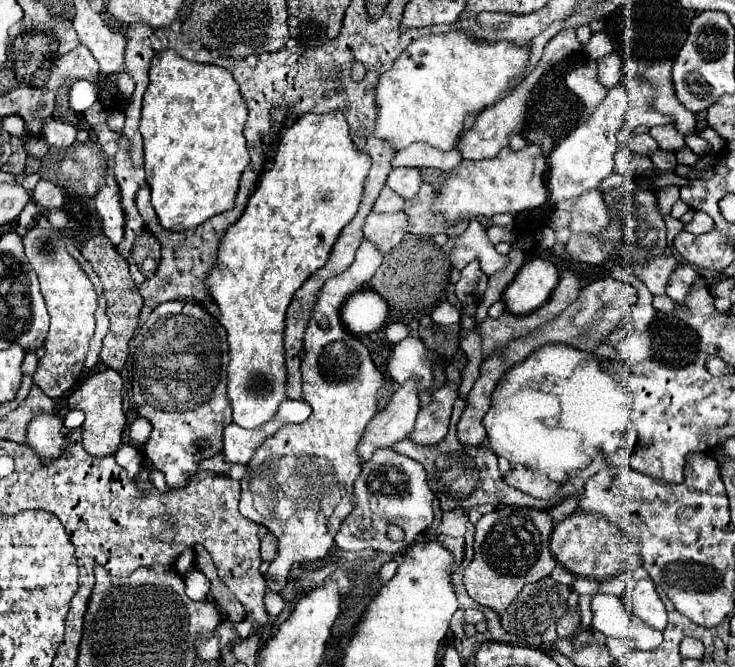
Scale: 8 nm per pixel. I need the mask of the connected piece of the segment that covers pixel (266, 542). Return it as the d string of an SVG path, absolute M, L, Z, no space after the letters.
M267 532L261 538L261 558L265 562L271 562L275 556L277 556L277 538L271 532Z

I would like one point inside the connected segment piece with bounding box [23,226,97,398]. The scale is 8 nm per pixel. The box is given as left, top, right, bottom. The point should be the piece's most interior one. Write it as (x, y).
(70, 297)

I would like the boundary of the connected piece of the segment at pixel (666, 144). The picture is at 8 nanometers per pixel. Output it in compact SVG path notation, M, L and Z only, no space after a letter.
M665 124L665 126L653 126L649 132L659 148L669 151L677 151L685 145L684 136L681 136L673 124Z

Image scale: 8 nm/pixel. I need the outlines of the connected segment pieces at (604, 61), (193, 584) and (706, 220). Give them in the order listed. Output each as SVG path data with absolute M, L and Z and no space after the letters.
M613 52L613 54L609 54L609 56L601 58L601 60L597 60L597 64L599 64L599 76L597 76L599 84L603 84L603 86L609 88L609 90L611 90L613 86L617 86L619 80L623 78L619 54Z
M193 568L187 576L185 576L185 584L187 584L187 596L191 598L191 600L205 600L205 596L209 594L209 580L207 580L207 576L201 572L201 570L197 570L197 568Z
M695 212L695 218L685 226L687 232L693 232L693 234L705 234L709 230L713 230L713 218L705 212Z

